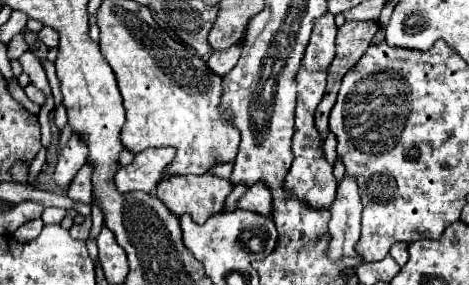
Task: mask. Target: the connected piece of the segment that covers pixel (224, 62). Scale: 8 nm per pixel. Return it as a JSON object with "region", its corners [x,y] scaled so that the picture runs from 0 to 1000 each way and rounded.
{"region":[[[514,151],[497,158],[497,165],[484,172],[484,179],[450,186],[441,228],[446,228],[458,256],[467,256],[467,263],[484,263],[484,256],[505,228],[510,200],[514,200]]]}

